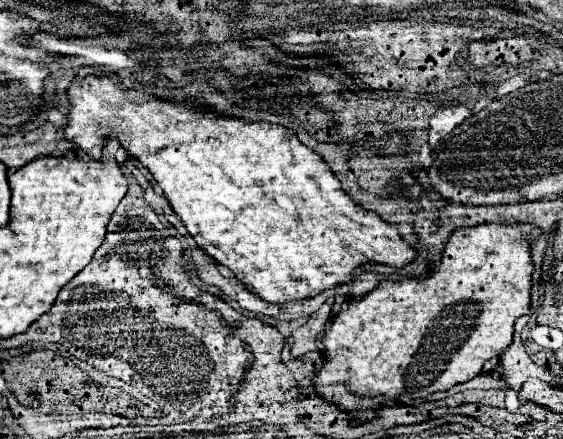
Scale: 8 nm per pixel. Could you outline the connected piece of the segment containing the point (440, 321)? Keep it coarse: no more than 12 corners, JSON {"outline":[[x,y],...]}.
{"outline":[[533,225],[451,233],[323,337],[315,393],[417,401],[477,377],[529,315]]}

